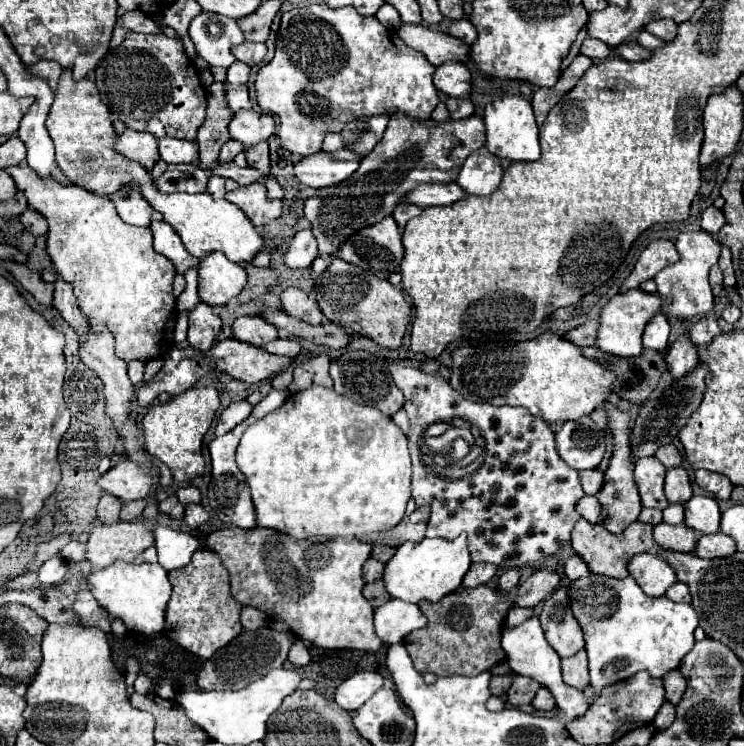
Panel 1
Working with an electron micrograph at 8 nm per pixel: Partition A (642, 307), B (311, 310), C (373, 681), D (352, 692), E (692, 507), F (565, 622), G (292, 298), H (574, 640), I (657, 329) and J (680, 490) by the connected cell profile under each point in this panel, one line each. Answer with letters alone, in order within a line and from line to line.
A
B G
C D
E
F H
I
J

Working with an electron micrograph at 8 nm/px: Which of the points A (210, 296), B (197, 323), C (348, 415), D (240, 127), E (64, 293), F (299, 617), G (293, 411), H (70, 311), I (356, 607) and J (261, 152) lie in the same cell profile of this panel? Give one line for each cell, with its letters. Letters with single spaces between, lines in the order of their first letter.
A
B
C G
D
E H
F I
J

